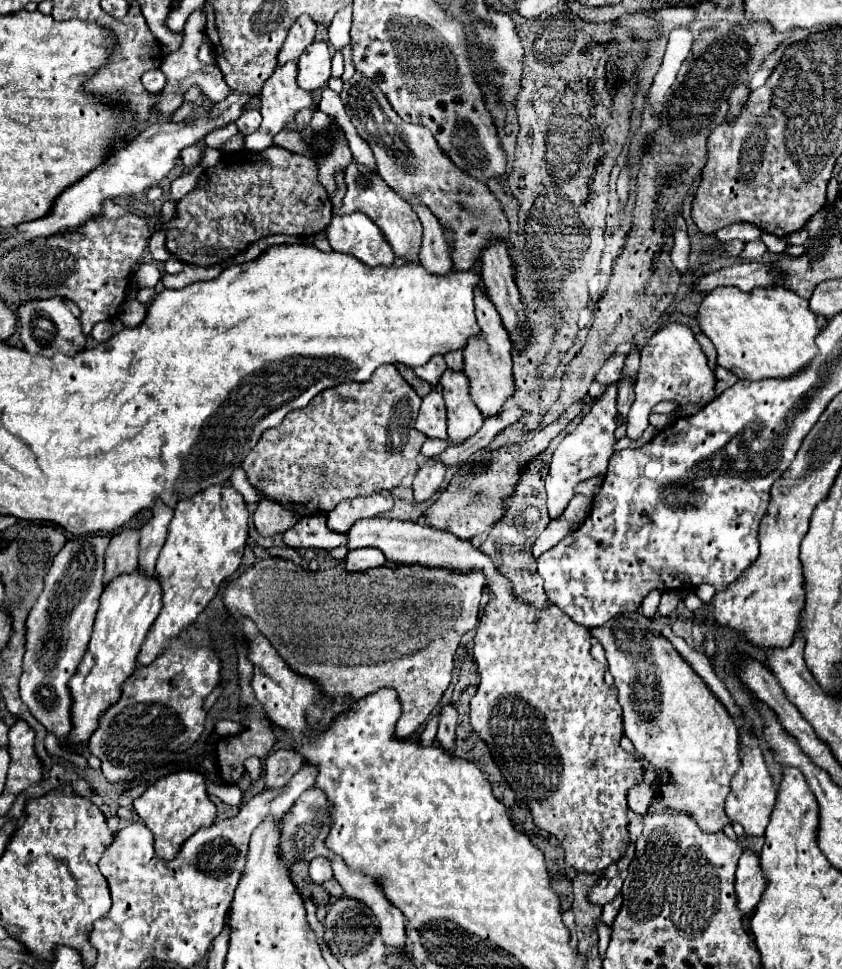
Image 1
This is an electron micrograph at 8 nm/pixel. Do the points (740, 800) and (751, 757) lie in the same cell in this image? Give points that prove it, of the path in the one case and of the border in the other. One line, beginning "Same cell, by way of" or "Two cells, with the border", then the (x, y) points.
Same cell, by way of (760, 775)

